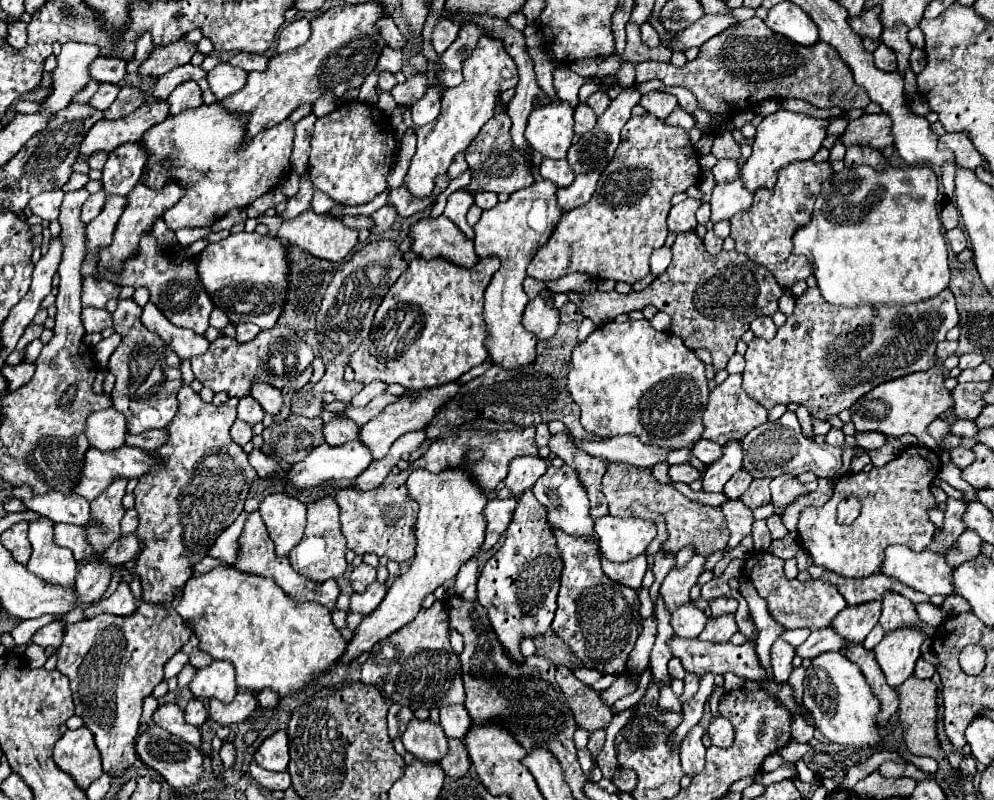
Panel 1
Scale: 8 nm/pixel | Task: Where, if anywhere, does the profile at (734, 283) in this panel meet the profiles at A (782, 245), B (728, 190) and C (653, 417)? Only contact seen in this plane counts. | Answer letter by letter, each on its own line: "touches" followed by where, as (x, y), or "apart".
A: touches (749, 258)
B: apart
C: touches (682, 340)

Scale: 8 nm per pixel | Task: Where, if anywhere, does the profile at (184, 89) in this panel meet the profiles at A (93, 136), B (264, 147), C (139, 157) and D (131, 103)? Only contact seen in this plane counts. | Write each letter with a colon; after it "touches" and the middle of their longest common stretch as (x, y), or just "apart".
A: touches (168, 107)
B: touches (186, 109)
C: apart
D: apart

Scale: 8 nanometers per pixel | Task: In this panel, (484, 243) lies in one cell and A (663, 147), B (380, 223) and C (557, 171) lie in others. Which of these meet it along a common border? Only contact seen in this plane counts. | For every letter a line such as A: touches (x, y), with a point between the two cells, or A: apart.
A: touches (542, 245)
B: apart
C: touches (552, 183)

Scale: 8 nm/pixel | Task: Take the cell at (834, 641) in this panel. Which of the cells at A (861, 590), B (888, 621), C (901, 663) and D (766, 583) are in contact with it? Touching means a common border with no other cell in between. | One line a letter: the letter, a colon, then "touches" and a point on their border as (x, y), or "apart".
A: apart
B: apart
C: apart
D: touches (821, 628)

